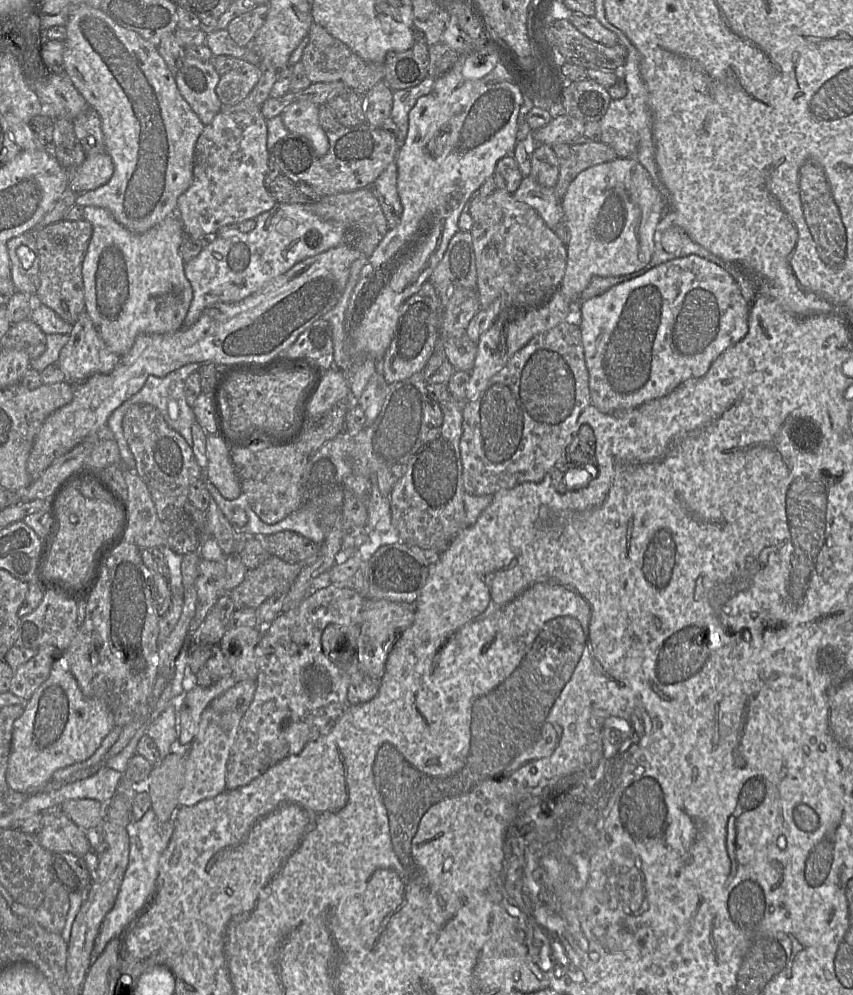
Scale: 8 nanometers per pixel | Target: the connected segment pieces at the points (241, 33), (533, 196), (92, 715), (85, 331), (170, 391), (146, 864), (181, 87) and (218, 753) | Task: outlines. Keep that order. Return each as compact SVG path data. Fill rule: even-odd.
M269 3L234 18L227 26L229 36L238 46L250 45L258 29L263 25L269 11Z
M530 175L522 179L519 188L512 195L517 201L533 208L553 231L564 219L562 200L556 197L554 188L541 186Z
M62 653L53 663L48 679L14 722L6 771L9 790L27 795L42 792L55 771L91 757L114 726L113 714L107 706L97 698L83 695Z
M84 310L73 325L69 341L60 352L58 364L65 381L76 384L94 374L112 372L120 359L121 356L107 348Z
M190 363L165 377L150 375L141 390L125 401L125 406L150 404L163 416L167 424L192 447L192 425L197 421L193 408L185 396L186 379L202 364Z
M150 808L140 820L132 820L127 826L130 850L129 862L119 890L115 905L105 916L94 948L91 953L90 965L104 951L108 942L120 937L124 929L137 916L145 906L147 900L154 892L158 877L159 858L167 848L173 834L173 820L160 822L152 808Z
M186 56L181 68L174 74L177 88L183 98L206 126L219 113L222 103L216 94L220 75L212 60L202 62Z
M331 584L308 596L298 607L280 613L268 625L259 626L254 698L244 715L238 712L218 713L210 705L205 708L197 733L187 748L184 781L178 796L179 806L193 806L218 796L226 789L234 790L249 784L272 766L299 754L308 744L327 735L340 721L351 706L347 700L350 676L323 652L321 636L328 625L359 627L359 648L363 648L364 655L380 653L379 659L385 661L385 669L394 642L412 625L414 618L414 604L366 599L352 589Z

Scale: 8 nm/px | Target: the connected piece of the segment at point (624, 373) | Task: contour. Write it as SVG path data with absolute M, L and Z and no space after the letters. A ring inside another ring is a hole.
M698 255L672 259L660 264L637 278L621 282L604 293L587 299L580 305L580 332L585 363L589 375L591 404L604 413L625 412L646 402L665 397L683 382L703 377L711 364L728 348L740 342L748 332L749 306L739 285L725 269Z

